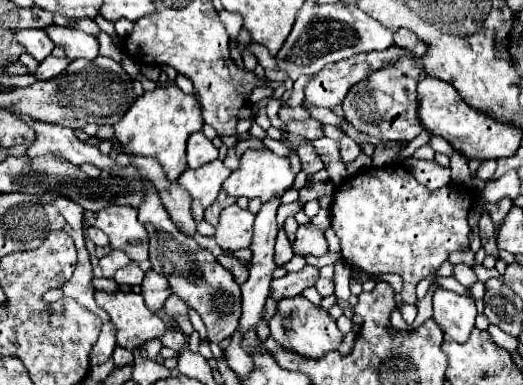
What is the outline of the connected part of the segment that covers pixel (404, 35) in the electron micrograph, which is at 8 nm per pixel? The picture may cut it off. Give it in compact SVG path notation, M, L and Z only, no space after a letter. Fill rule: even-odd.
M398 29L394 39L396 39L398 47L406 47L408 51L414 51L414 55L418 55L418 57L422 57L426 53L426 45L420 39L416 39L416 35L408 29Z

